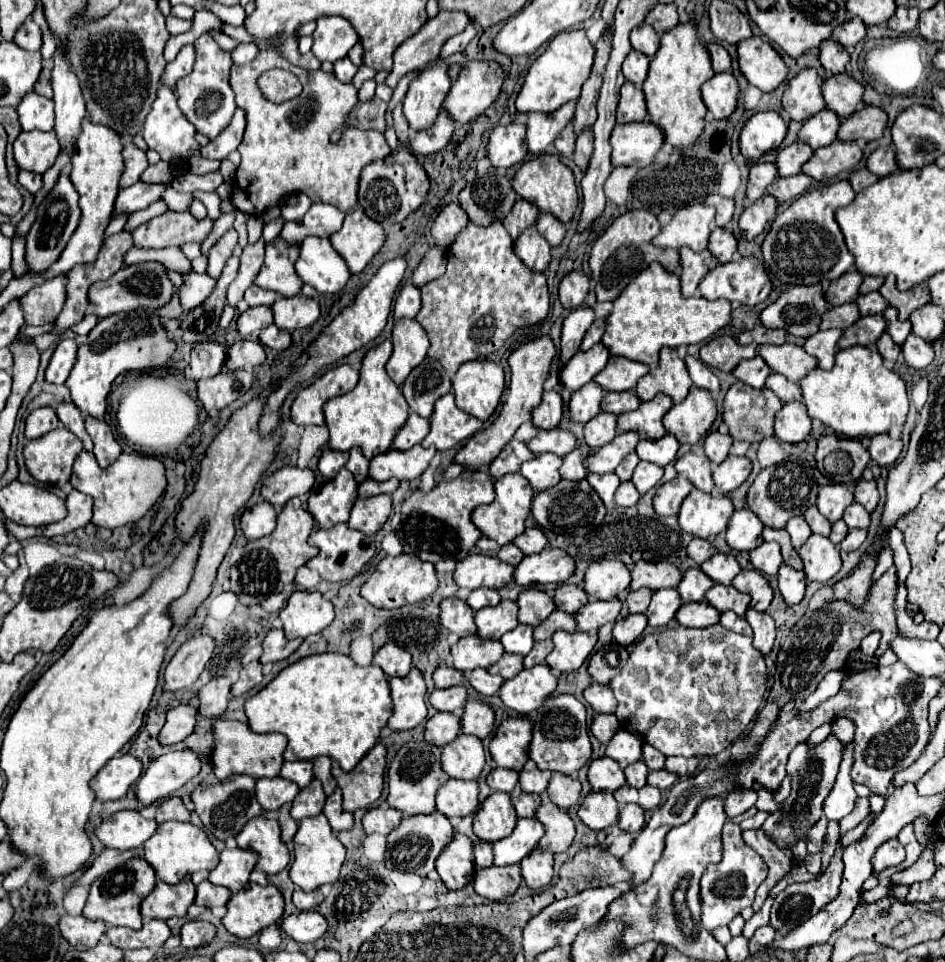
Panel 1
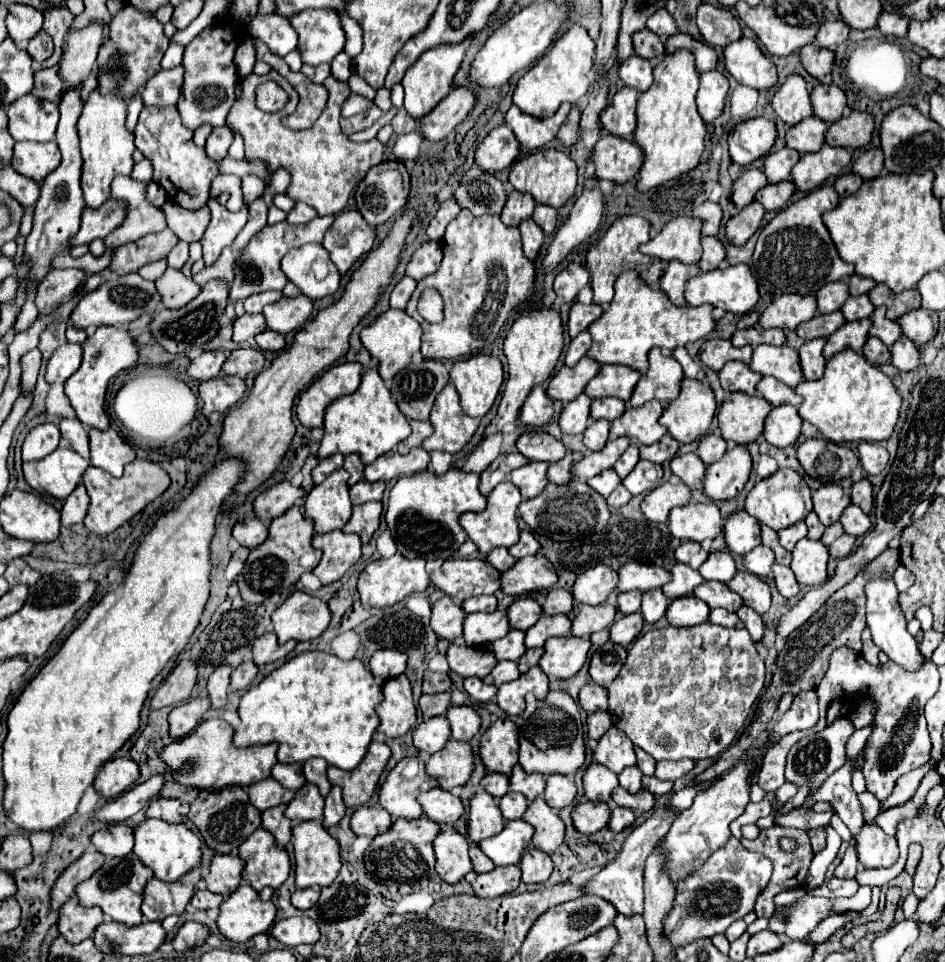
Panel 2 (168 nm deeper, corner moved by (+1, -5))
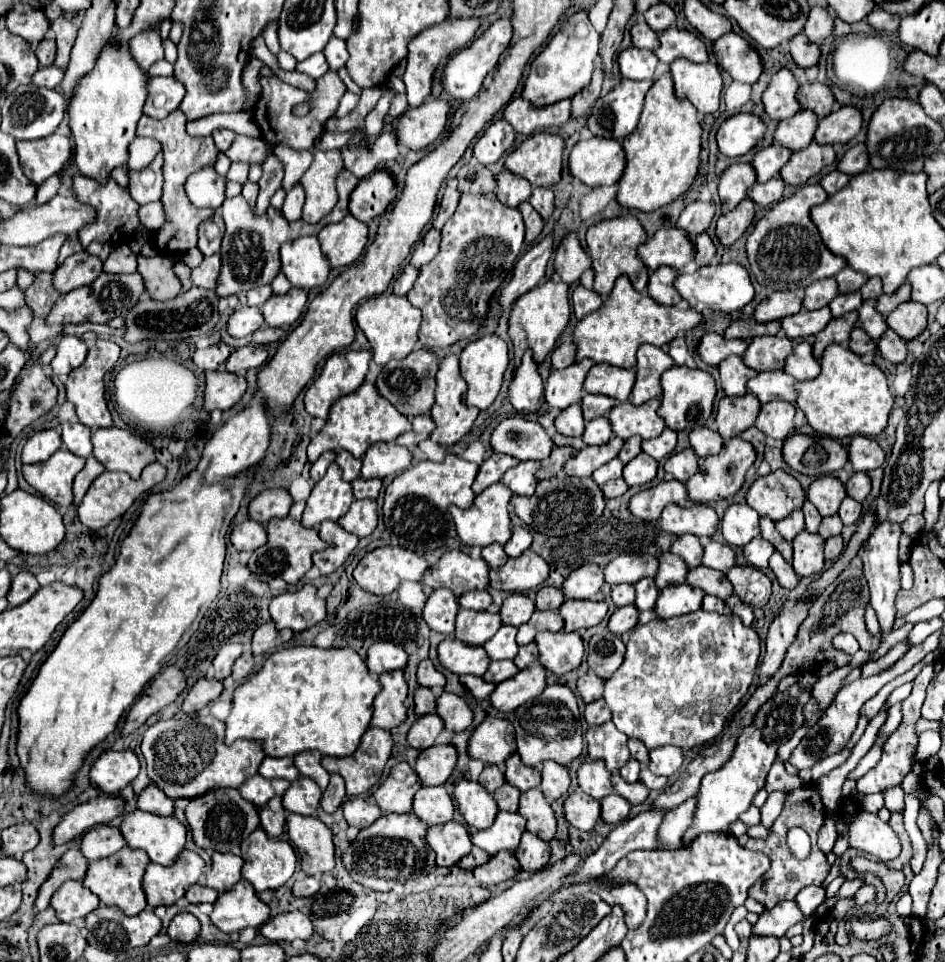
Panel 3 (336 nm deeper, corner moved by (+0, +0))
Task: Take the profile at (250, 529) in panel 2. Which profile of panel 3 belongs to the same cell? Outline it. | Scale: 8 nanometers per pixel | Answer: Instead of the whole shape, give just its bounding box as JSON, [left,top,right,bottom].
[230,519,266,551]

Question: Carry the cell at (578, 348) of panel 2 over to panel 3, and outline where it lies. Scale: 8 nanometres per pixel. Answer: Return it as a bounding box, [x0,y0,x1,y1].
[552,341,578,369]

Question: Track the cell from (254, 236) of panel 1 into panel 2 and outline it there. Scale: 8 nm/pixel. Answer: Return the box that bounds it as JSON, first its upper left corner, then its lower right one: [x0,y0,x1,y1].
[193,248,235,286]

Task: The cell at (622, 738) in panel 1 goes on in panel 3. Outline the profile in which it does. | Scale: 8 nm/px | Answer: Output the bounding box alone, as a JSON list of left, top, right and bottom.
[586,721,630,773]

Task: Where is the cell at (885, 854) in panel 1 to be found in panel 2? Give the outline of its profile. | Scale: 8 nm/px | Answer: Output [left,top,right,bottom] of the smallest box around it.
[855,822,899,868]

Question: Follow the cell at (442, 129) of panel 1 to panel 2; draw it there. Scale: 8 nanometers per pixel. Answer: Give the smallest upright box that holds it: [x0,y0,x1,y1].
[393,130,423,162]

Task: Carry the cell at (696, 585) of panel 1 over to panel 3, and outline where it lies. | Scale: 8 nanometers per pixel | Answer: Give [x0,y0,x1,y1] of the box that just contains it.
[656,553,688,589]

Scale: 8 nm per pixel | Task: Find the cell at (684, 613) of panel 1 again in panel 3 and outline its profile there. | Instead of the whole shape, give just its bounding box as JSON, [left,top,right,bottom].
[656,583,706,619]

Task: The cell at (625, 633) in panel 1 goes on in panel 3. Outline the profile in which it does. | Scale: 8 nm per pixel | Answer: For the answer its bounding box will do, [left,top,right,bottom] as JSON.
[608,605,638,635]

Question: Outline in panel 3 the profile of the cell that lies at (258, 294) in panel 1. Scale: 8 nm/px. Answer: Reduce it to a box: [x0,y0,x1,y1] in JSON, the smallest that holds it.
[248,285,272,307]

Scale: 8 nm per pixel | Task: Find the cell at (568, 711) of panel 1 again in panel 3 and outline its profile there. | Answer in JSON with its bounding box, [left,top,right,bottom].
[514,685,582,767]

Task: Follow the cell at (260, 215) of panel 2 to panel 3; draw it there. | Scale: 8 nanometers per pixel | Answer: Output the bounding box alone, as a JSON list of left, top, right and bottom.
[256,145,284,215]

